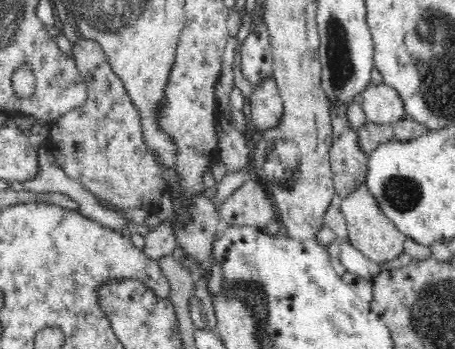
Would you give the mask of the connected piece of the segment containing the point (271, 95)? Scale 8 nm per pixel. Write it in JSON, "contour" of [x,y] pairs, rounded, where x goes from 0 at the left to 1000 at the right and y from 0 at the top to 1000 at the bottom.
{"contour":[[[602,226],[556,249],[549,269],[552,364],[565,387],[604,372],[624,327],[624,304]]]}

